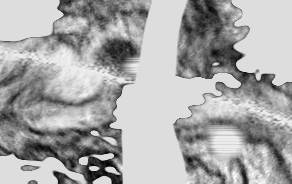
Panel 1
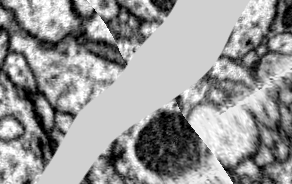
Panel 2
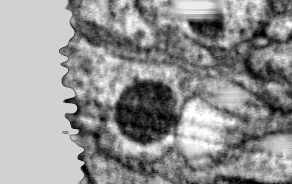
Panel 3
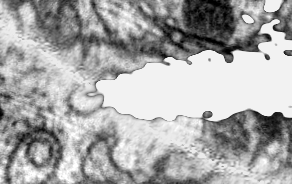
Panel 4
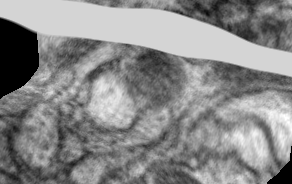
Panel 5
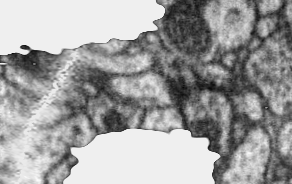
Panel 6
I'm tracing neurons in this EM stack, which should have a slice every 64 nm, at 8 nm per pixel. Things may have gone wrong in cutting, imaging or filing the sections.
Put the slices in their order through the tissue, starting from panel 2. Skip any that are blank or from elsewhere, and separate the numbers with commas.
2, 3, 1, 5, 6, 4

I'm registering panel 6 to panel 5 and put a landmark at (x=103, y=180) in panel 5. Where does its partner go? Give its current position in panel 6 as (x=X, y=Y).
(x=244, y=89)

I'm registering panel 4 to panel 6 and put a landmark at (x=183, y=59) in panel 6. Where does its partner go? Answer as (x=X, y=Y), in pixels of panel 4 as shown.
(x=204, y=44)

